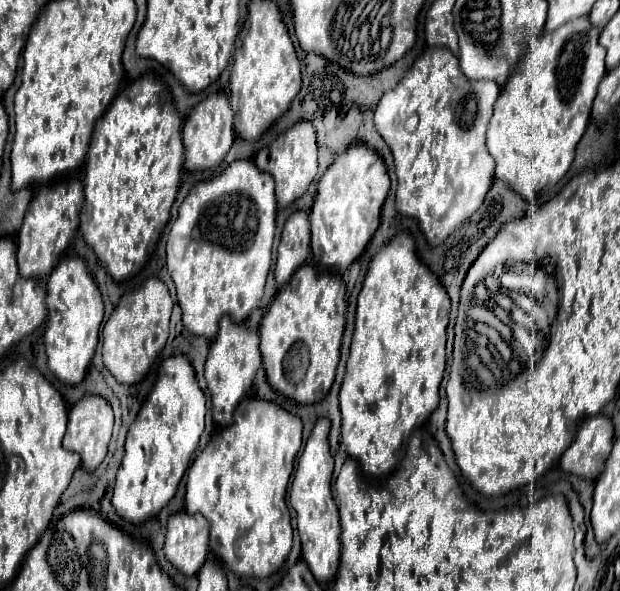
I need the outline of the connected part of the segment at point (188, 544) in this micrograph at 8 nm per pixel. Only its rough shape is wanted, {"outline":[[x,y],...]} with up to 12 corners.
{"outline":[[179,511],[169,517],[165,557],[197,575],[209,553],[209,523]]}

